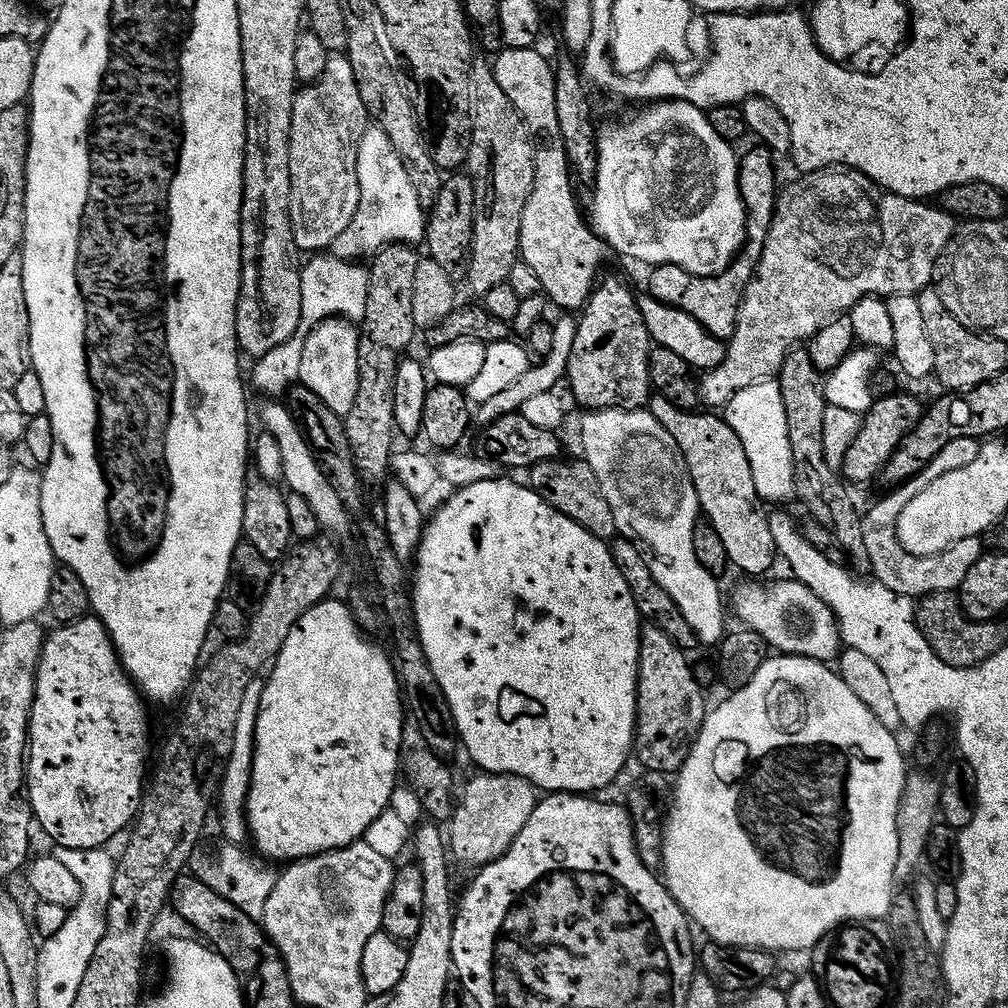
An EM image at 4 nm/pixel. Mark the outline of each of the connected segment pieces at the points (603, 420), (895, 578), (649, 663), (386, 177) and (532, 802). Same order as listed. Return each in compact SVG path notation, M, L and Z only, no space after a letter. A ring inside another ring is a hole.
M599 408L589 409L585 411L580 420L580 452L581 457L590 466L590 470L594 473L594 478L598 481L598 486L601 487L602 494L606 499L606 506L610 508L610 514L613 515L614 526L617 535L621 539L629 540L632 543L639 545L640 555L643 557L643 561L646 563L647 569L650 570L653 583L662 591L666 592L667 596L676 603L678 611L684 615L684 620L690 627L696 628L696 636L704 644L712 644L712 646L719 645L722 637L725 635L726 627L724 628L724 612L720 609L720 588L716 585L718 582L717 577L709 573L698 562L698 558L695 557L693 543L691 541L691 530L694 528L694 522L700 512L700 503L696 497L696 491L692 485L692 479L688 473L688 467L686 462L682 458L682 454L678 451L678 444L670 437L669 432L654 418L652 412L649 409L625 409L625 408ZM595 444L600 447L592 448Z
M975 436L966 438L954 438L954 442L946 442L942 450L918 475L912 476L902 484L895 485L888 493L873 506L869 512L862 516L862 538L866 541L866 554L871 575L880 583L885 584L890 590L894 590L903 596L913 598L928 598L933 594L948 594L951 590L959 589L962 578L966 578L966 570L978 562L982 554L982 540L980 536L962 538L950 545L945 552L936 552L933 556L915 556L910 554L896 537L896 523L898 514L902 514L902 506L918 494L920 488L930 486L938 474L946 474L946 470L958 470L958 466L966 466L966 462L974 462L974 458L980 452L981 441Z
M645 623L640 630L636 671L634 756L640 759L639 767L661 774L679 772L700 723L704 721L705 711L706 703L700 693L700 684L683 650L672 641L670 633L663 632L656 624Z
M365 128L358 146L356 169L360 187L358 210L350 226L346 226L346 230L342 230L338 238L334 238L331 255L338 260L352 262L357 258L364 258L360 256L367 257L379 252L387 244L419 245L424 239L426 212L418 202L418 194L398 154L394 154L394 146L390 146L390 138L386 138L381 128Z
M481 771L455 801L452 818L446 824L446 844L451 855L464 864L489 864L514 842L518 830L526 826L538 799L537 789L521 776Z

